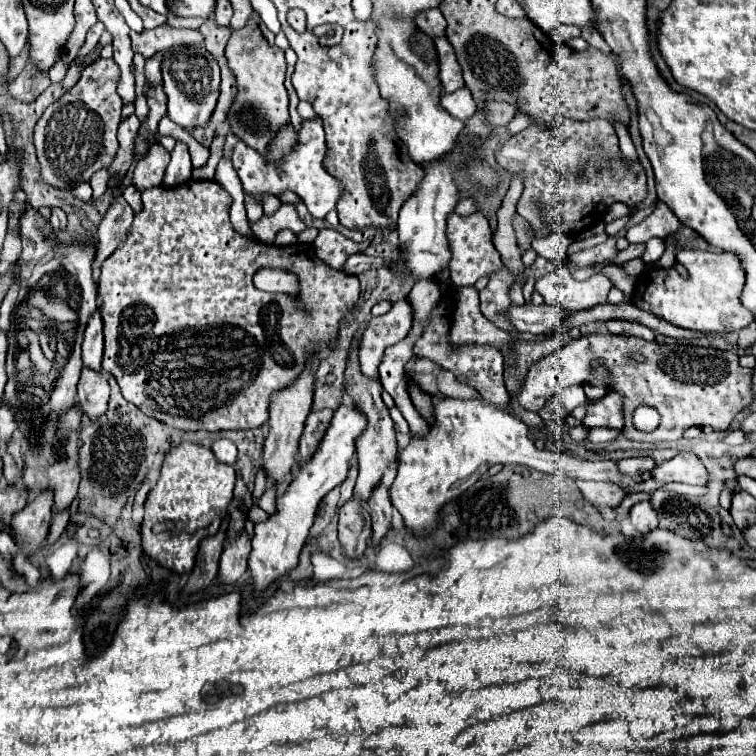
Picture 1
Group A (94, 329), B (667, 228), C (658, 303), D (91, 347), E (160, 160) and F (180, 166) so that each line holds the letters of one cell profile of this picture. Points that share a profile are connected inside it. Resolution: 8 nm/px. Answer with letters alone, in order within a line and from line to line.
A D
B
C
E
F

